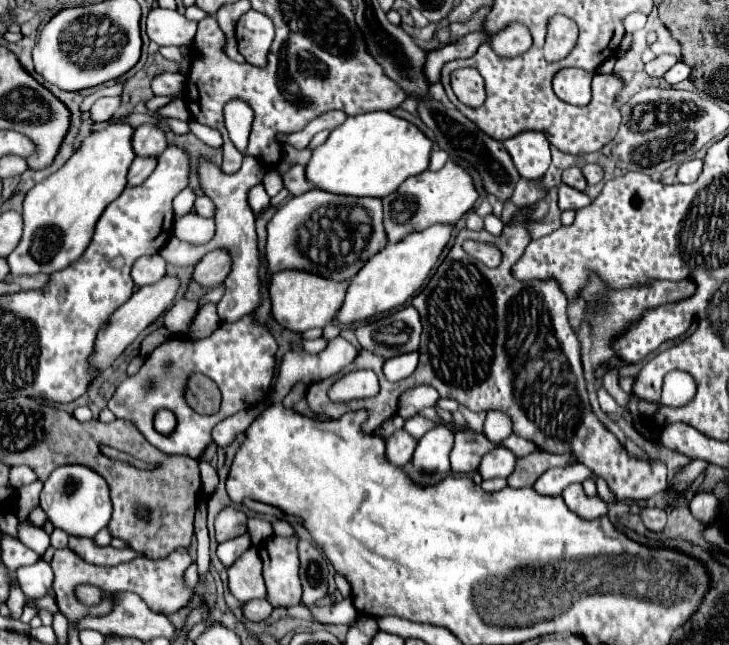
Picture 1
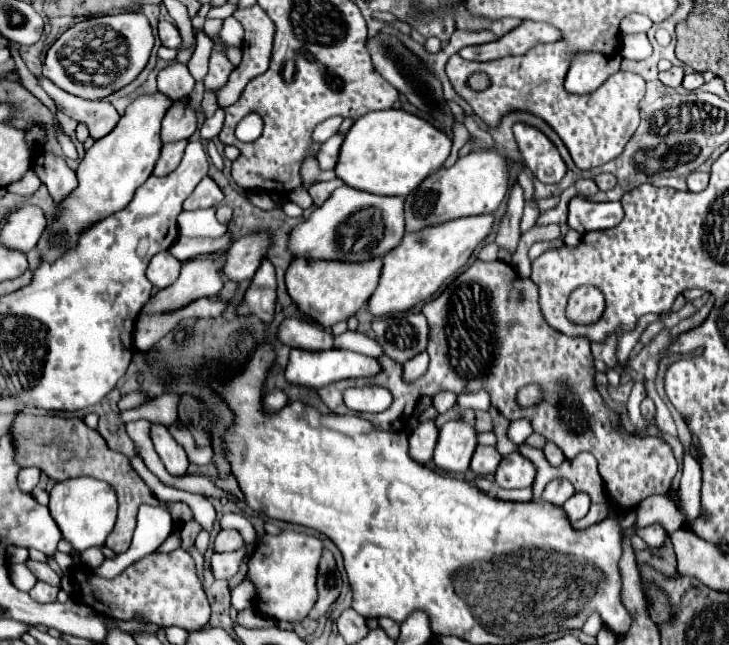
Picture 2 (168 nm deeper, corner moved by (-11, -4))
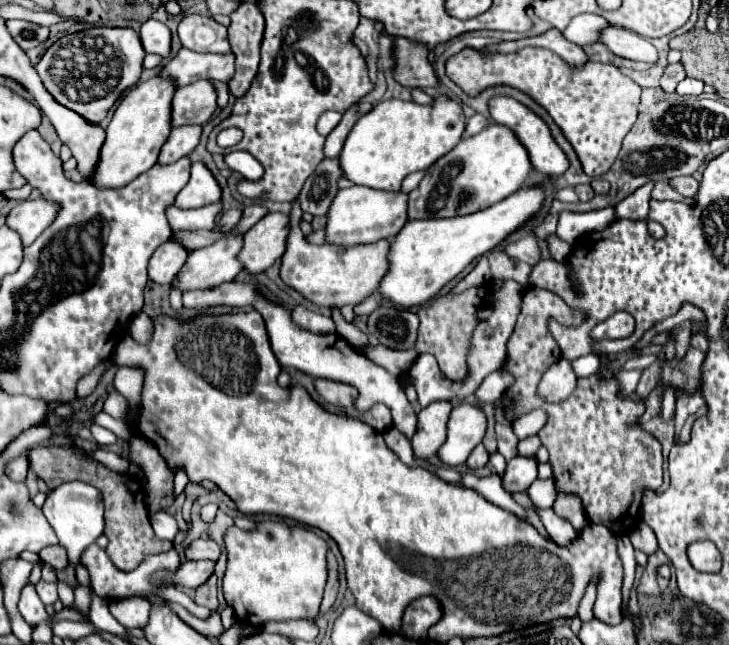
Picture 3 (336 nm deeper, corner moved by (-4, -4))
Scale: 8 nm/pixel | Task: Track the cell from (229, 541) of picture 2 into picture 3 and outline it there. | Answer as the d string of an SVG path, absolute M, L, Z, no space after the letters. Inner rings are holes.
M196 539L184 549L186 561L202 561L202 559L216 561L218 555L220 555L220 545L212 539Z

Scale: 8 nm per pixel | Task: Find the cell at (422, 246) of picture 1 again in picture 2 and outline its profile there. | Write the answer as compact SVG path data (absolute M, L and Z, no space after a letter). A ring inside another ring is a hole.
M475 215L447 221L445 225L431 229L421 229L417 235L405 235L401 245L383 257L379 285L367 301L365 309L373 317L383 317L389 313L409 311L417 303L427 301L449 277L453 277L467 263L473 249L491 233L491 225L493 215Z

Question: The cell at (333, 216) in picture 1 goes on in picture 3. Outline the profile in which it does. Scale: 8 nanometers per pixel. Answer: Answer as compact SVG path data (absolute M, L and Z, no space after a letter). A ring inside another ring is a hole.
M368 187L340 189L328 211L326 241L336 245L360 245L374 243L378 239L392 239L408 221L408 195L406 193L384 193Z

